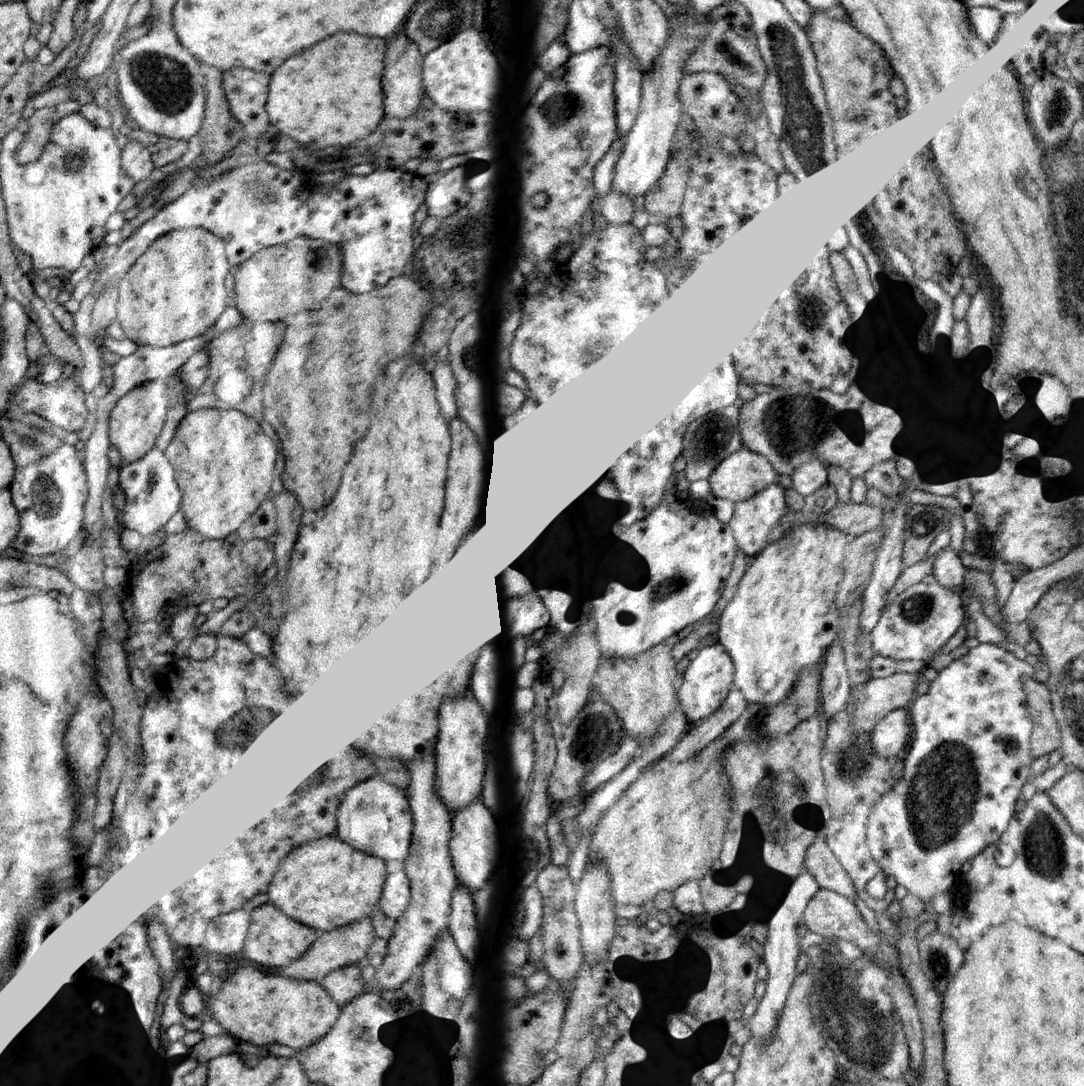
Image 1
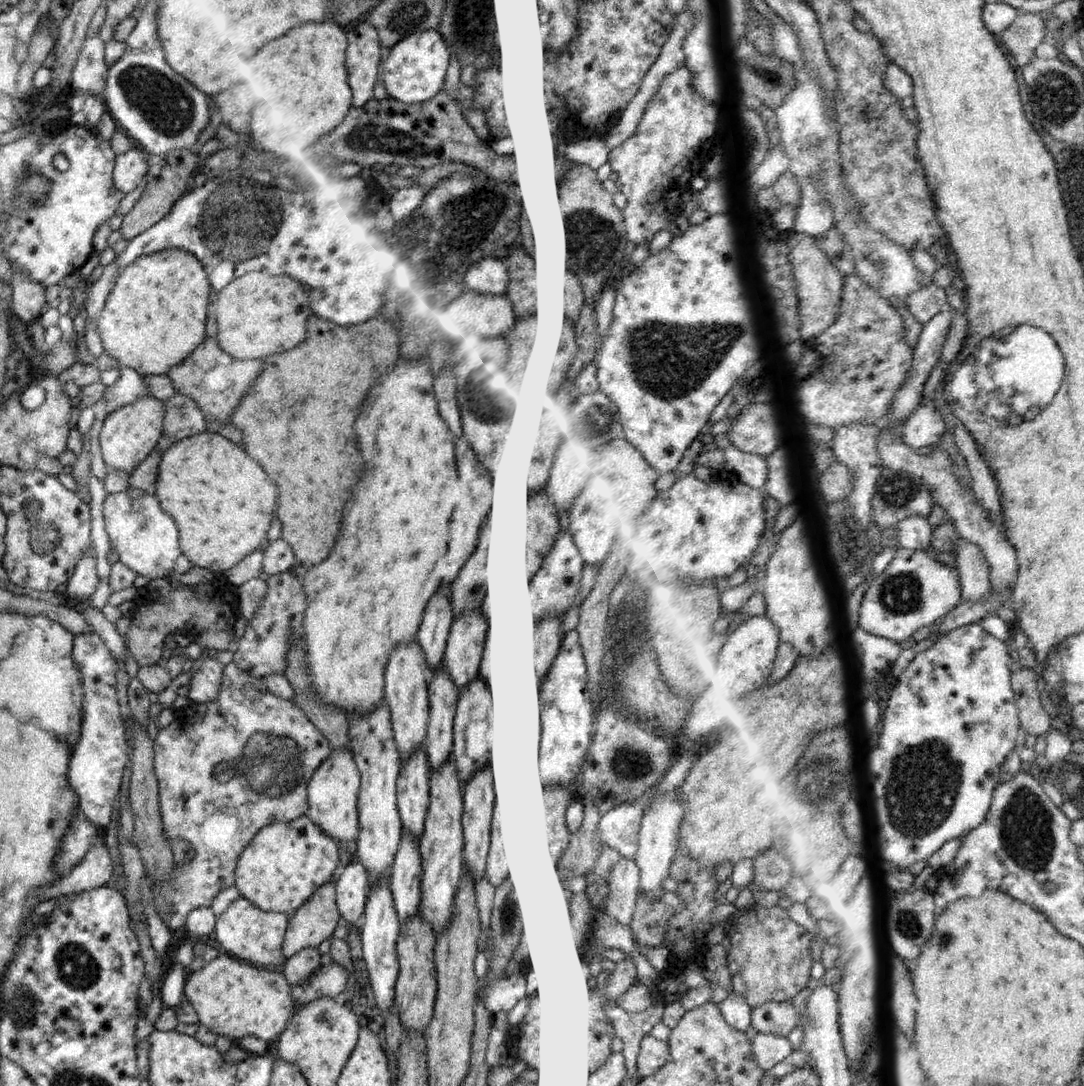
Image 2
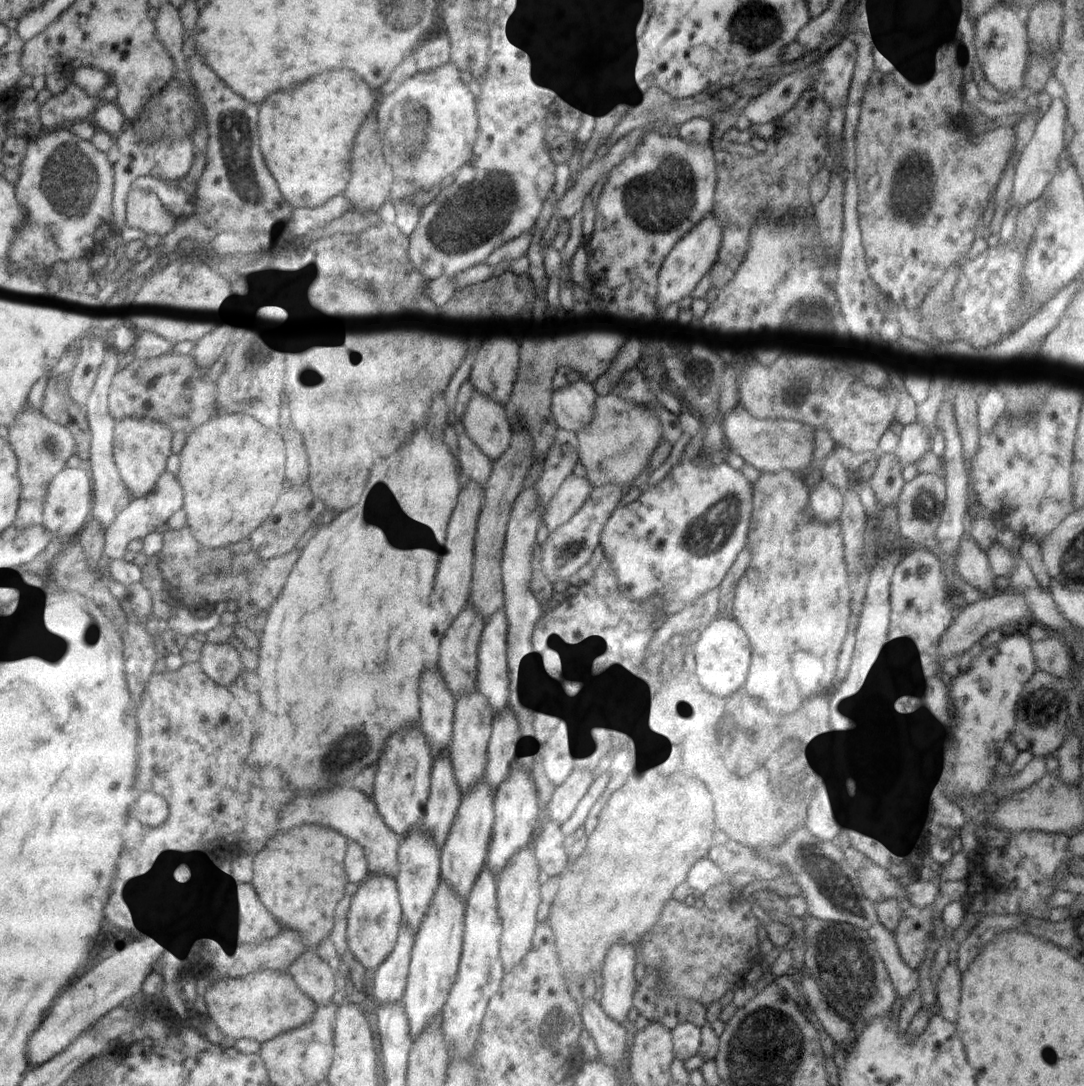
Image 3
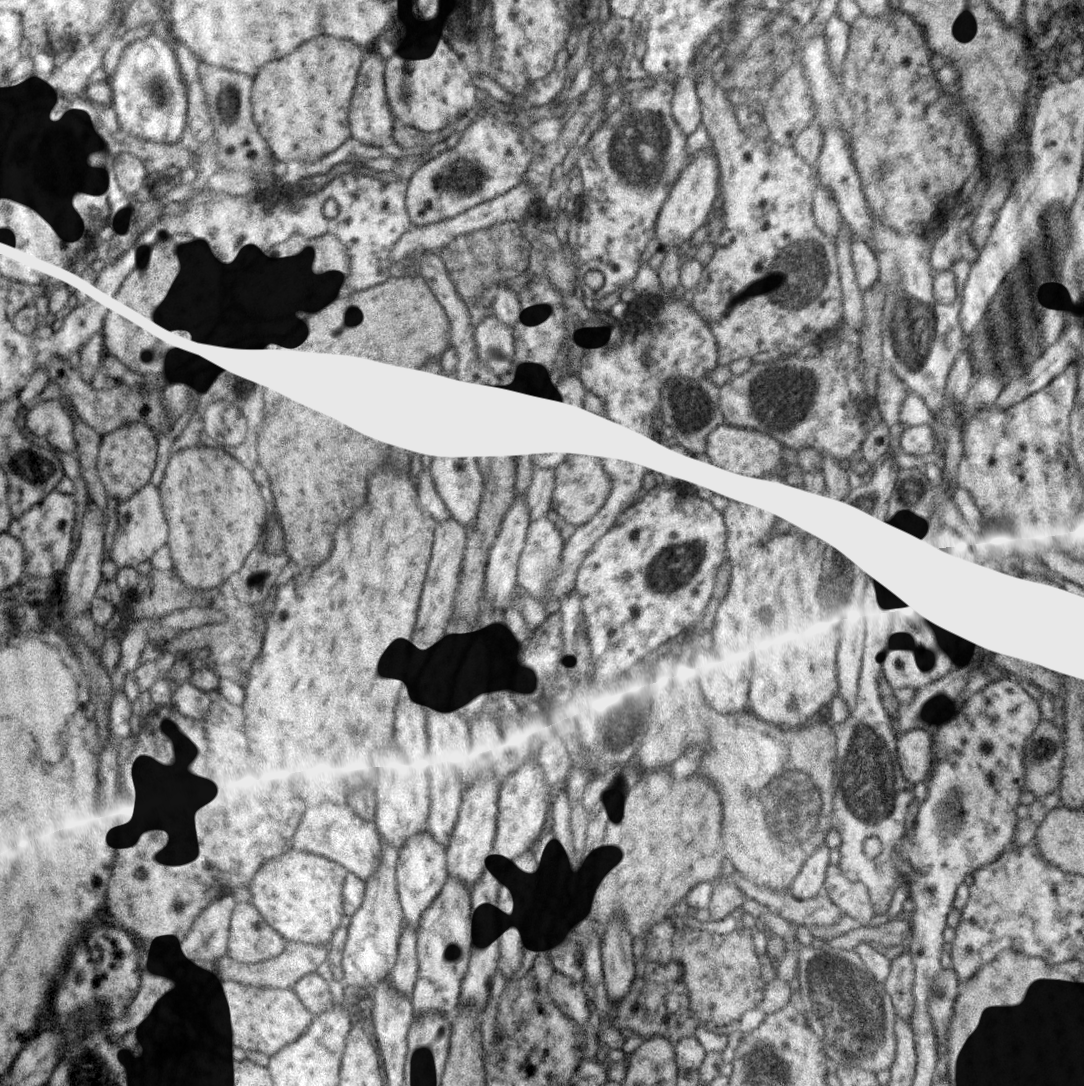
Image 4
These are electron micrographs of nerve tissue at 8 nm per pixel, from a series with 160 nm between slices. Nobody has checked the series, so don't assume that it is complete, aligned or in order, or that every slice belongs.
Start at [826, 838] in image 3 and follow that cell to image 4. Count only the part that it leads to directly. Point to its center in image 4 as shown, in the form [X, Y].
[810, 883]

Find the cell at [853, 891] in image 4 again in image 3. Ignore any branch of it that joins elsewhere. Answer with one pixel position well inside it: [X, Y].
[878, 885]

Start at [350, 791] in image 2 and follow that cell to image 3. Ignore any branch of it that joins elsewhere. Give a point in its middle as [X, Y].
[341, 807]

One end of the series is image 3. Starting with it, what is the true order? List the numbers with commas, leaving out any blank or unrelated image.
3, 4, 1, 2

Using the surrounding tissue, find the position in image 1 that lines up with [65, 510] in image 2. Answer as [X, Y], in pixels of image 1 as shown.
[73, 480]

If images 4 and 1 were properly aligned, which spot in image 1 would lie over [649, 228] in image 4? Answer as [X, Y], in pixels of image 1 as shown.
[598, 207]

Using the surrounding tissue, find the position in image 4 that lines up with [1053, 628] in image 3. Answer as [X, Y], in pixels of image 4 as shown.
[1051, 683]

